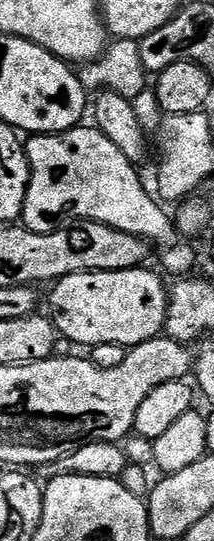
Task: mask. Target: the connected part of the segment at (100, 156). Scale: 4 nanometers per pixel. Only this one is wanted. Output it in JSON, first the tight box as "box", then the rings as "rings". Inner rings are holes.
{"box":[23,127,196,275],"rings":[[[77,127],[65,133],[45,133],[27,138],[28,166],[32,168],[26,191],[23,228],[35,233],[52,233],[69,223],[97,221],[126,231],[165,249],[164,265],[176,275],[188,275],[196,265],[196,253],[181,238],[165,206],[144,186],[137,166],[102,131]]]}

